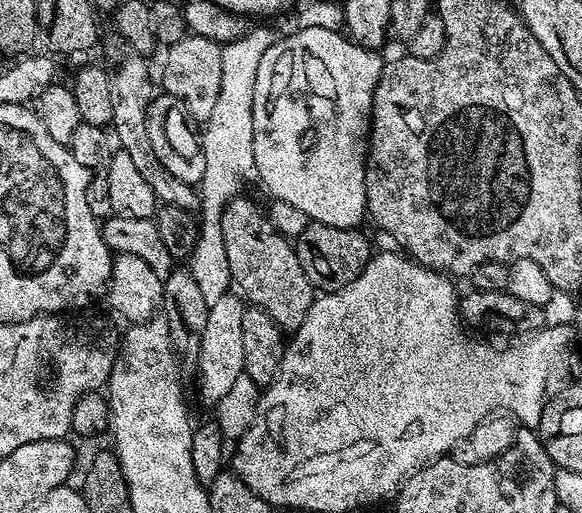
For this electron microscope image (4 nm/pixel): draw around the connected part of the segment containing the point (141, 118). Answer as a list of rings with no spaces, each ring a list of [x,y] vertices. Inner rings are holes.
[[[129,51],[121,59],[121,64],[117,68],[112,68],[111,78],[111,113],[113,121],[111,124],[112,134],[119,142],[120,150],[131,156],[131,161],[143,173],[143,178],[147,180],[147,185],[155,193],[155,197],[164,206],[178,207],[184,211],[193,213],[199,207],[199,195],[190,184],[179,181],[164,168],[156,156],[155,149],[151,145],[151,134],[148,133],[148,107],[155,96],[153,83],[149,80],[149,67],[145,64],[145,59],[135,52]]]

